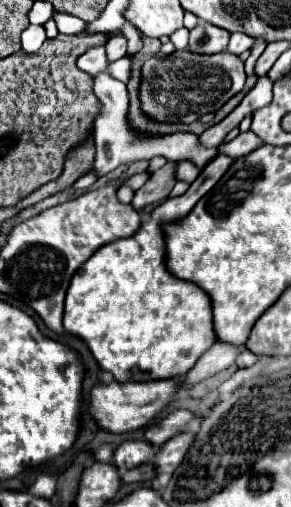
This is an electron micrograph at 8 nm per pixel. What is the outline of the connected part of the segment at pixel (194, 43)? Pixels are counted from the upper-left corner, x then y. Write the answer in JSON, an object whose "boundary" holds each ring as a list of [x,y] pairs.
{"boundary":[[[199,21],[199,25],[195,29],[191,29],[189,51],[191,53],[203,53],[203,55],[221,53],[227,49],[229,35],[231,33],[223,31],[221,27],[215,27],[207,21]]]}

